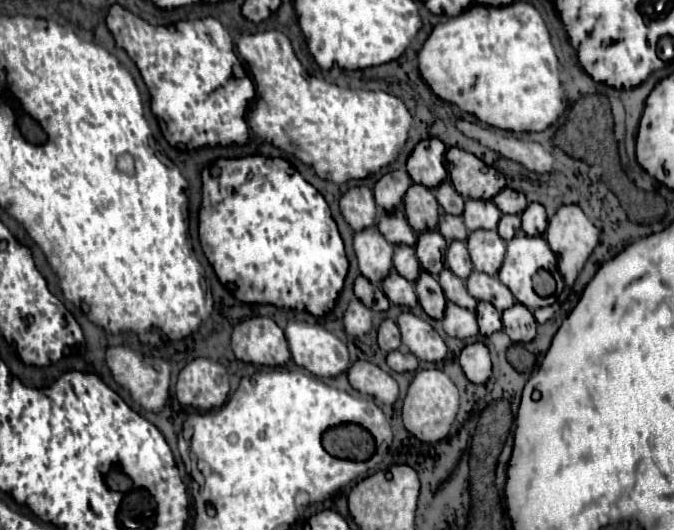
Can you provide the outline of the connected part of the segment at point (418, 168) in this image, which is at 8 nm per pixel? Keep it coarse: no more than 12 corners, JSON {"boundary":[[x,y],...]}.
{"boundary":[[421,141],[407,159],[413,183],[427,189],[447,179],[447,147]]}

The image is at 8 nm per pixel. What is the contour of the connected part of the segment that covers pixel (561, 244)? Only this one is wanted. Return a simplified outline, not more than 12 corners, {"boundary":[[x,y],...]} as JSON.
{"boundary":[[577,205],[549,219],[545,239],[557,255],[565,289],[599,241]]}

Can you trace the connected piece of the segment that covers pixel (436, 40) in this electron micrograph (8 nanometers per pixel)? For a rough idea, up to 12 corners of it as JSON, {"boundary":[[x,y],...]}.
{"boundary":[[525,1],[473,5],[417,53],[431,91],[479,121],[543,131],[559,61]]}

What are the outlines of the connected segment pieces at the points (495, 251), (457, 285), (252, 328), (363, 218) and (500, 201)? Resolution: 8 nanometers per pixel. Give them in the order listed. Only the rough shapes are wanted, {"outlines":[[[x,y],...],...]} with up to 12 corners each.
{"outlines":[[[497,231],[469,235],[473,269],[495,277],[507,245]],[[449,269],[439,275],[439,285],[451,303],[475,311],[477,299]],[[269,317],[239,323],[235,357],[283,367],[291,359],[283,329]],[[365,185],[341,197],[345,221],[357,233],[377,225],[373,191]],[[513,189],[493,197],[501,213],[521,215],[527,197]]]}

